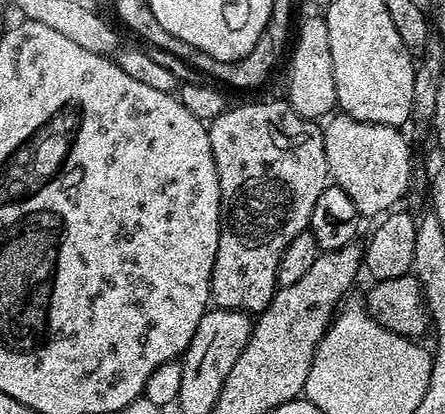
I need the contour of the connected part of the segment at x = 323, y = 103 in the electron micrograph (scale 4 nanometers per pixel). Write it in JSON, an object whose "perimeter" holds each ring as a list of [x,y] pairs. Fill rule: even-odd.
{"perimeter":[[[326,17],[305,19],[299,26],[299,35],[296,38],[294,35],[290,50],[286,101],[290,102],[292,108],[303,118],[326,119],[337,106],[337,84],[333,80],[333,52],[329,52],[329,28]]]}

